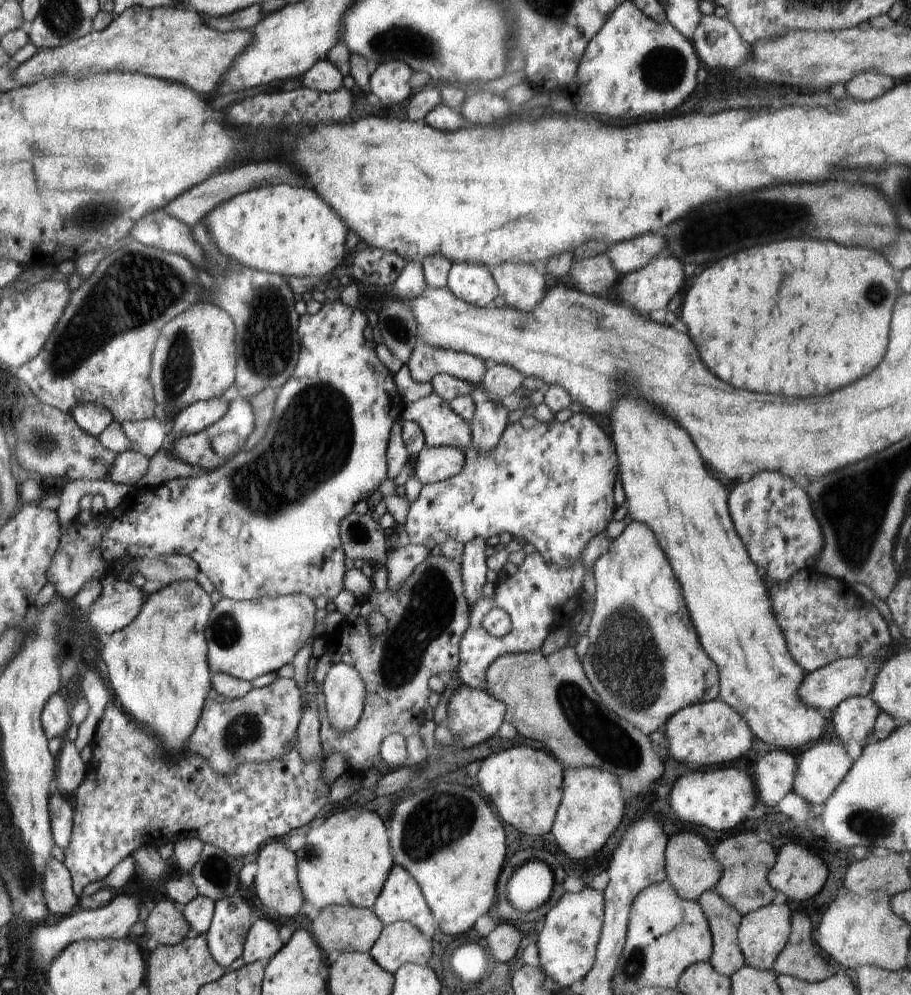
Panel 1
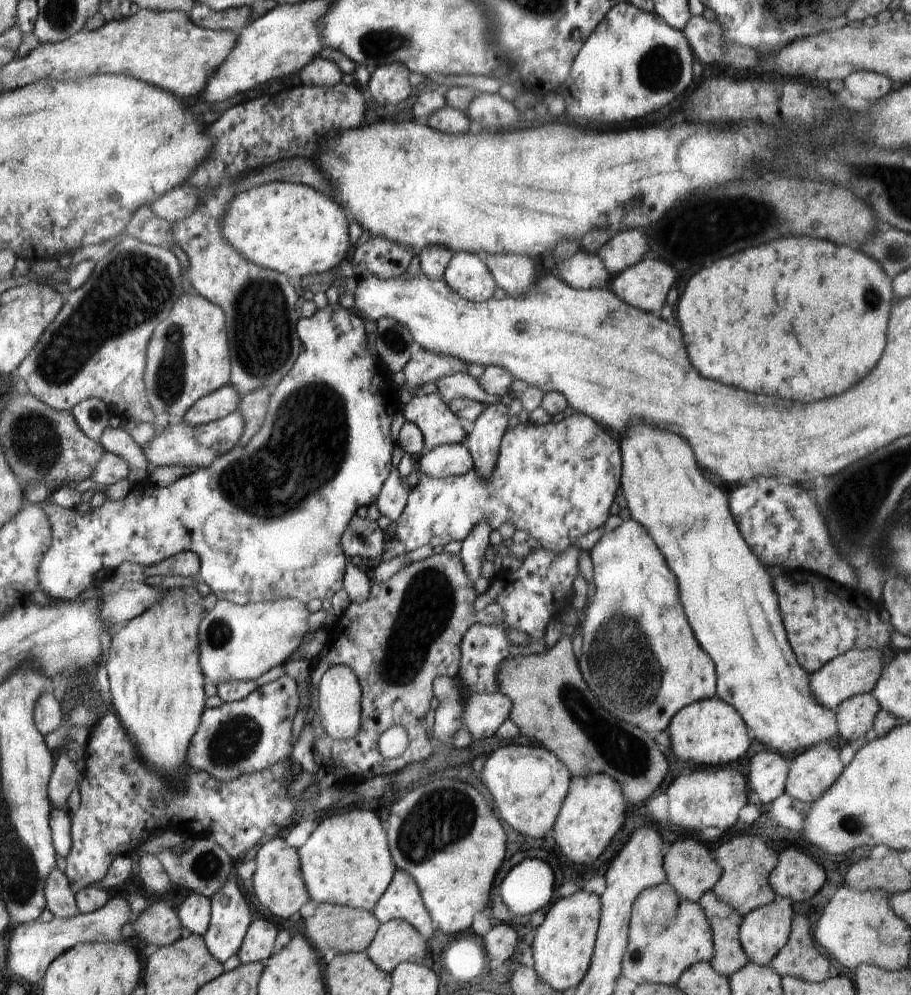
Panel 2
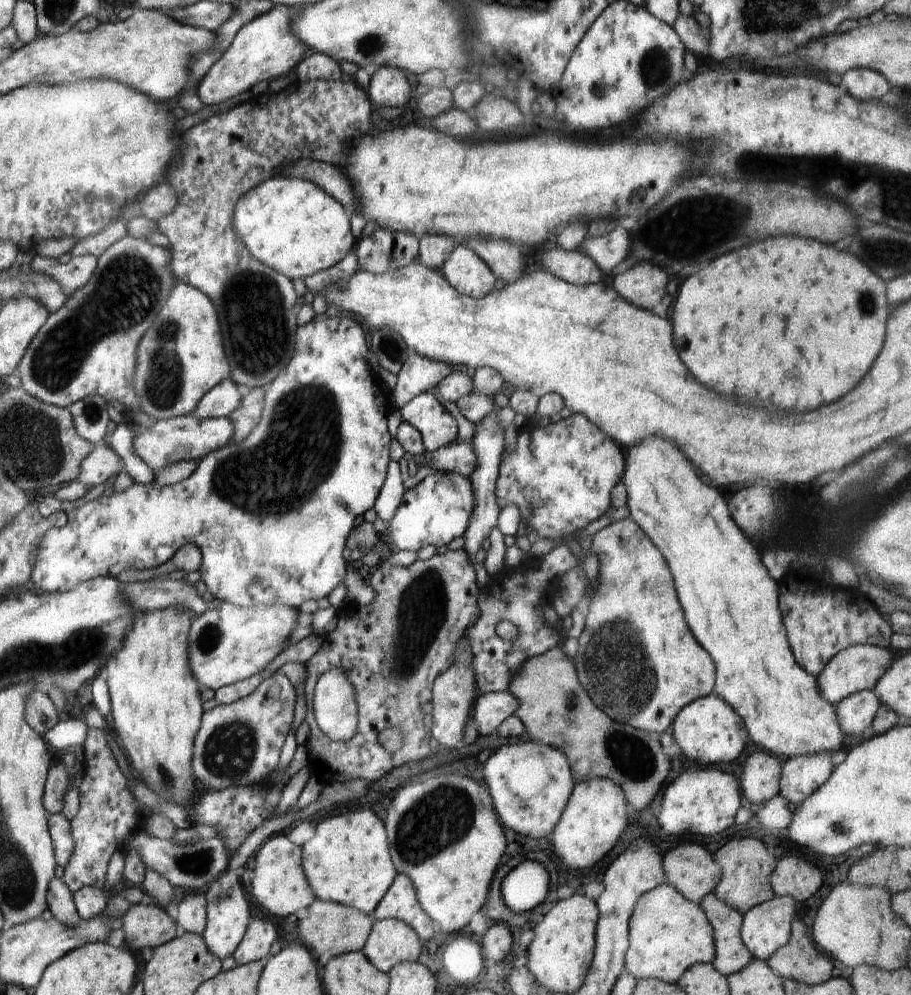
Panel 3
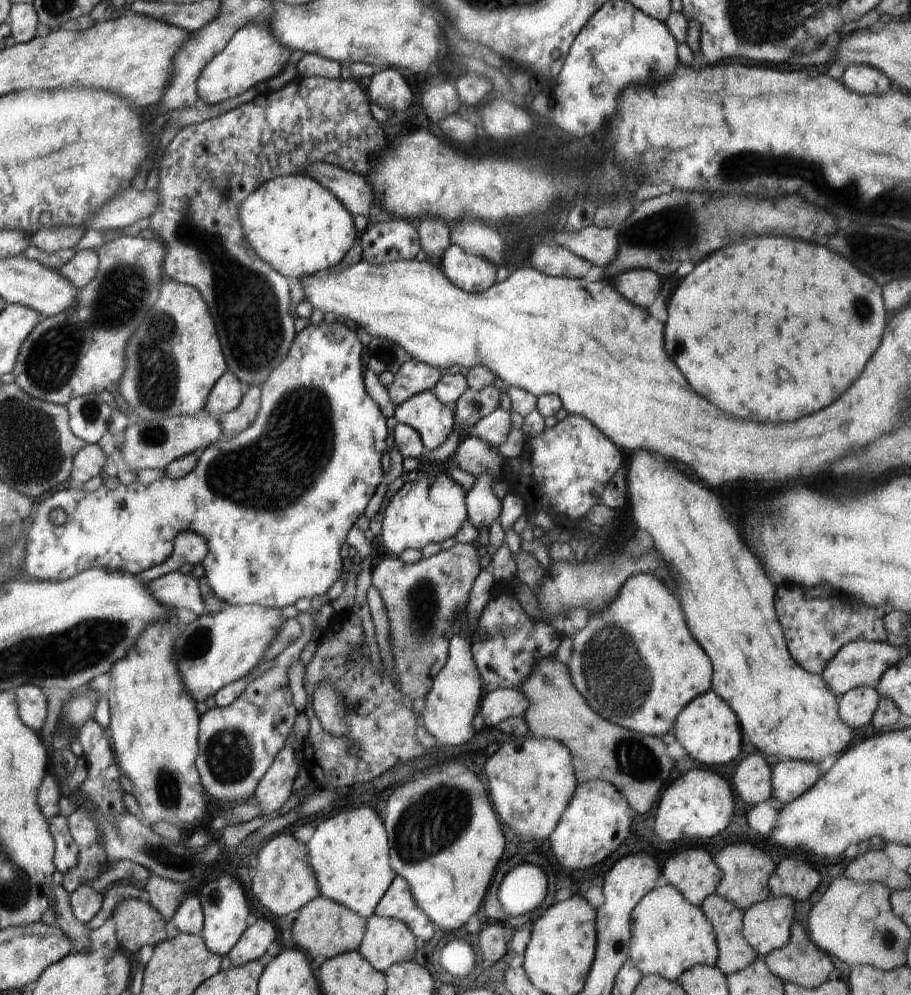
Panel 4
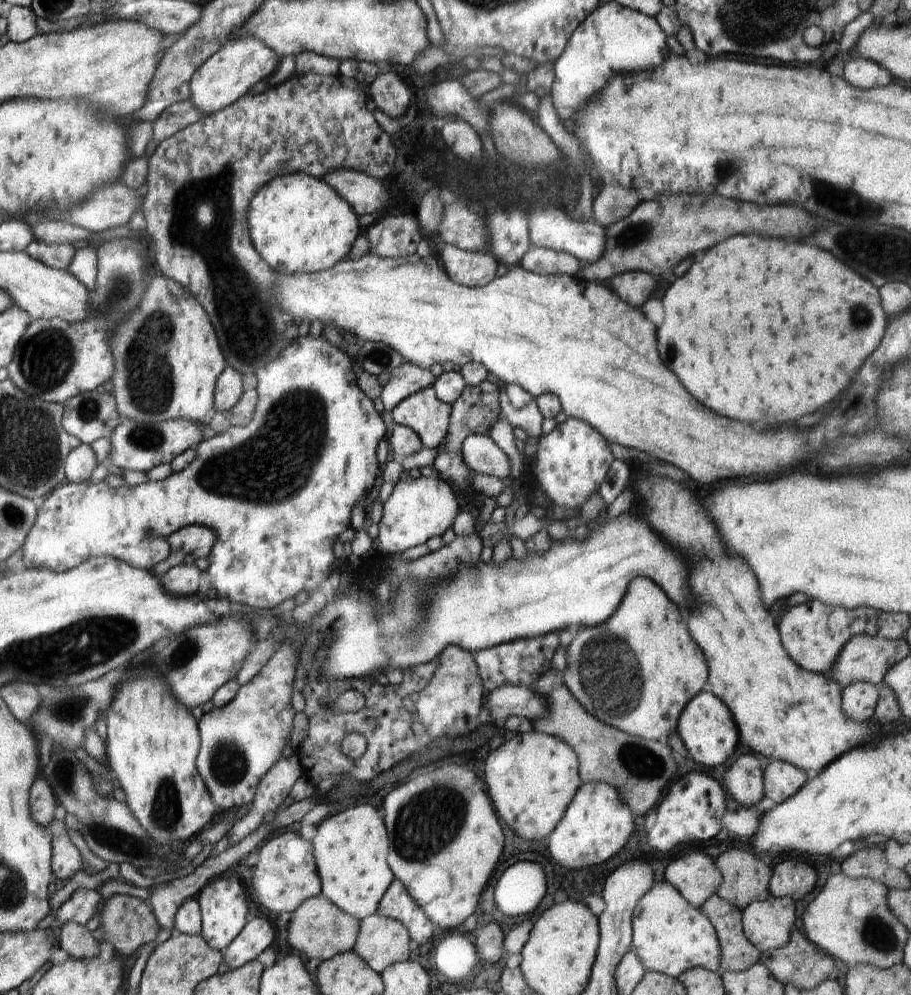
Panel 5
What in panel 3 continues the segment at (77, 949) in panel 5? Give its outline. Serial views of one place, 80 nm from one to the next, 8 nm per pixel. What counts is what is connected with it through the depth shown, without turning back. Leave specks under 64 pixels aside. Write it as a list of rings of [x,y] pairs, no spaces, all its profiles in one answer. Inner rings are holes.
[[[53,878],[49,886],[49,907],[53,917],[66,925],[75,925],[80,916],[73,901],[73,892],[61,878]]]

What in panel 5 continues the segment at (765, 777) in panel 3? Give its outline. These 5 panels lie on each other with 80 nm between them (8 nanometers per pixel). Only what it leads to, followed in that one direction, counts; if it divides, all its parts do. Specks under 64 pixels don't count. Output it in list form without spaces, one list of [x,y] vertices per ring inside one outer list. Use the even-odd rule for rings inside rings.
[[[743,754],[724,775],[725,792],[742,806],[755,807],[764,797],[762,768],[752,754]]]

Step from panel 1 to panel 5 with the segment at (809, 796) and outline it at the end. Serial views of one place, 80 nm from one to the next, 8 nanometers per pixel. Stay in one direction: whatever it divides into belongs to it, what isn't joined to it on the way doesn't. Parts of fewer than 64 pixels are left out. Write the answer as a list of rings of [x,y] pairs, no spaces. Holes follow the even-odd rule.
[[[774,760],[762,770],[764,796],[772,799],[778,805],[801,790],[806,784],[806,778],[804,770],[794,768],[792,764],[782,762],[782,760]]]

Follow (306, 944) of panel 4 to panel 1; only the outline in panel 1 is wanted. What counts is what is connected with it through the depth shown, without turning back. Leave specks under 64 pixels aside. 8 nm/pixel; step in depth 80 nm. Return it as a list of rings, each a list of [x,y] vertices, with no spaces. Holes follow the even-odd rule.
[[[326,905],[312,921],[312,936],[330,953],[338,950],[340,953],[368,953],[374,946],[384,928],[383,922],[376,916],[373,909],[348,905]]]

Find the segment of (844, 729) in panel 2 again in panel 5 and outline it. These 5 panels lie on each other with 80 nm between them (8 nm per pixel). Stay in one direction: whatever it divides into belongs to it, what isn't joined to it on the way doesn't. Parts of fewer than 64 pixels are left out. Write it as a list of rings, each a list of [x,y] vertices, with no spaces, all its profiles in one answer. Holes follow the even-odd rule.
[[[865,681],[852,682],[842,691],[842,712],[856,722],[868,723],[875,717],[878,700],[877,686]]]

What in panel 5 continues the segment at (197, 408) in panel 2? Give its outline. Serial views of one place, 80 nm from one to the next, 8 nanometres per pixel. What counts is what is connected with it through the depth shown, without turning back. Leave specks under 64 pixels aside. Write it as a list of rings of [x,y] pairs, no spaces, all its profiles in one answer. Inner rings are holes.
[[[227,365],[218,378],[214,392],[214,411],[234,408],[244,393],[242,374]]]

